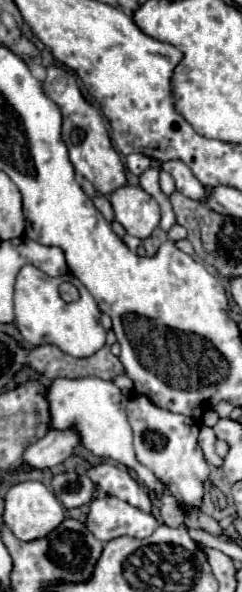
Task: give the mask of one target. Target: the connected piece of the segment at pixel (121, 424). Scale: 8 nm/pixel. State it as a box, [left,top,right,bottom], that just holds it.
[48,377,162,499]

